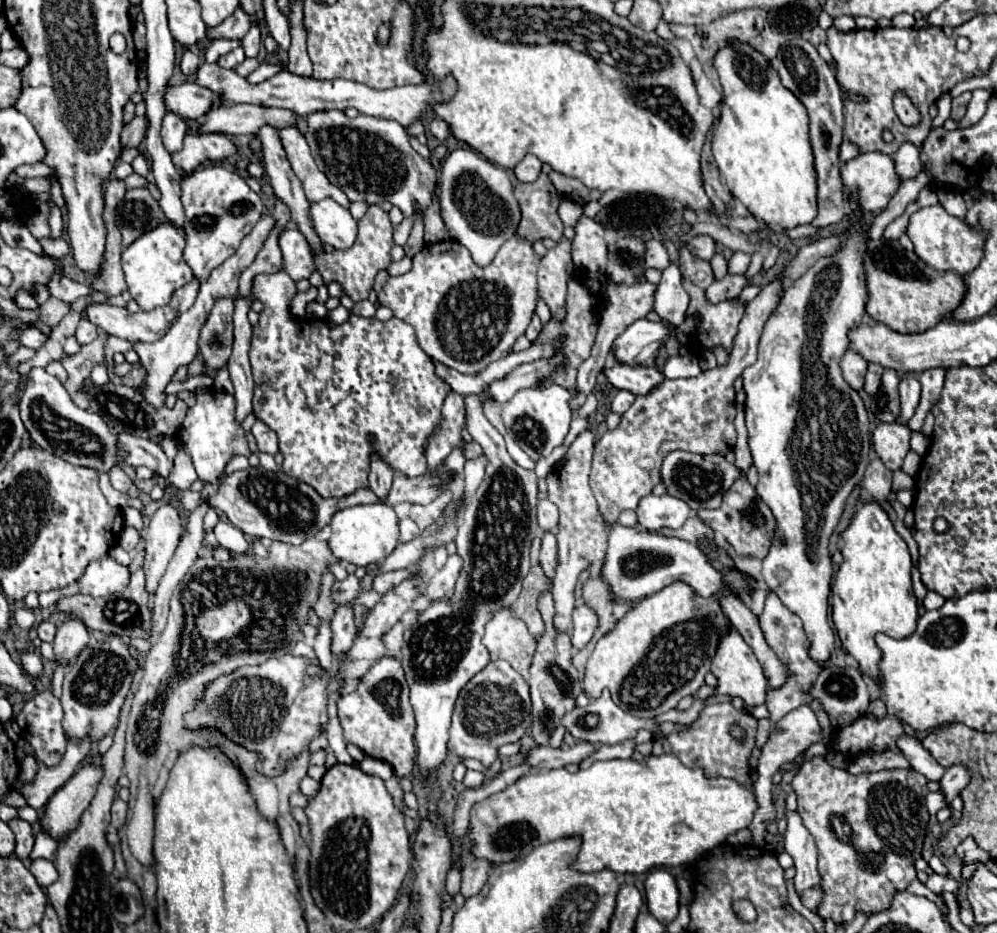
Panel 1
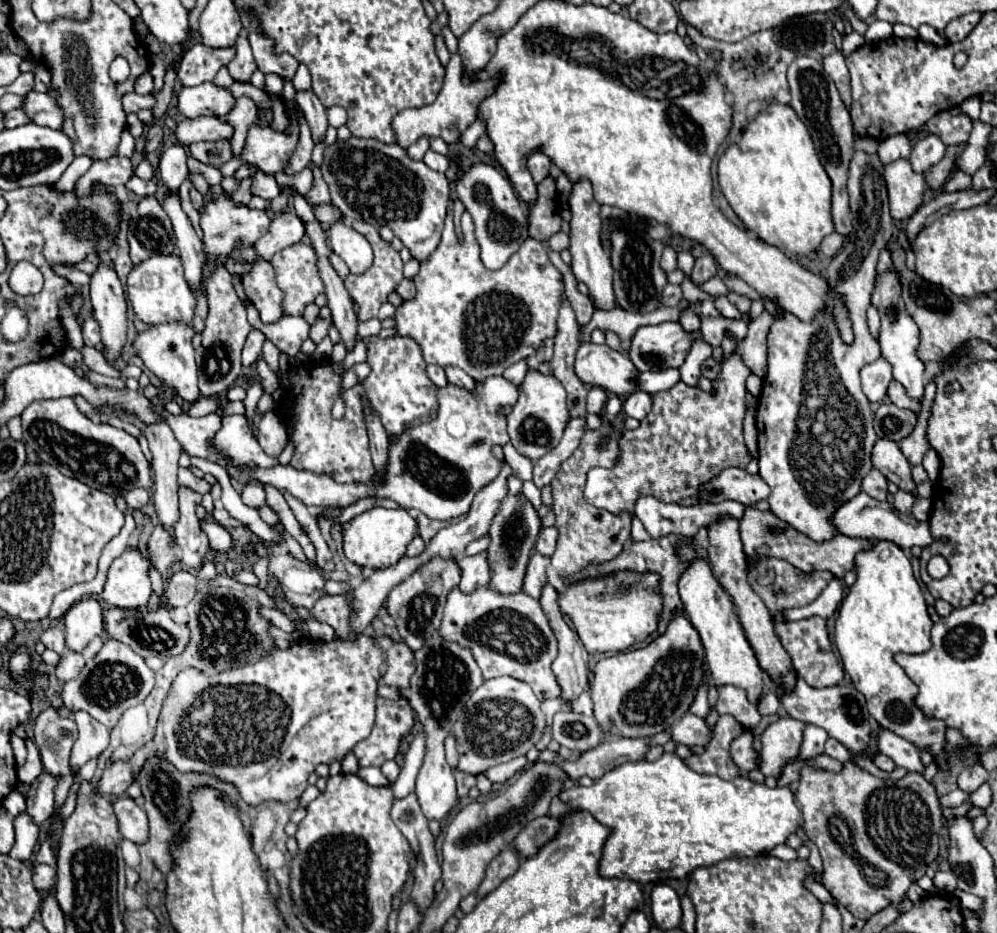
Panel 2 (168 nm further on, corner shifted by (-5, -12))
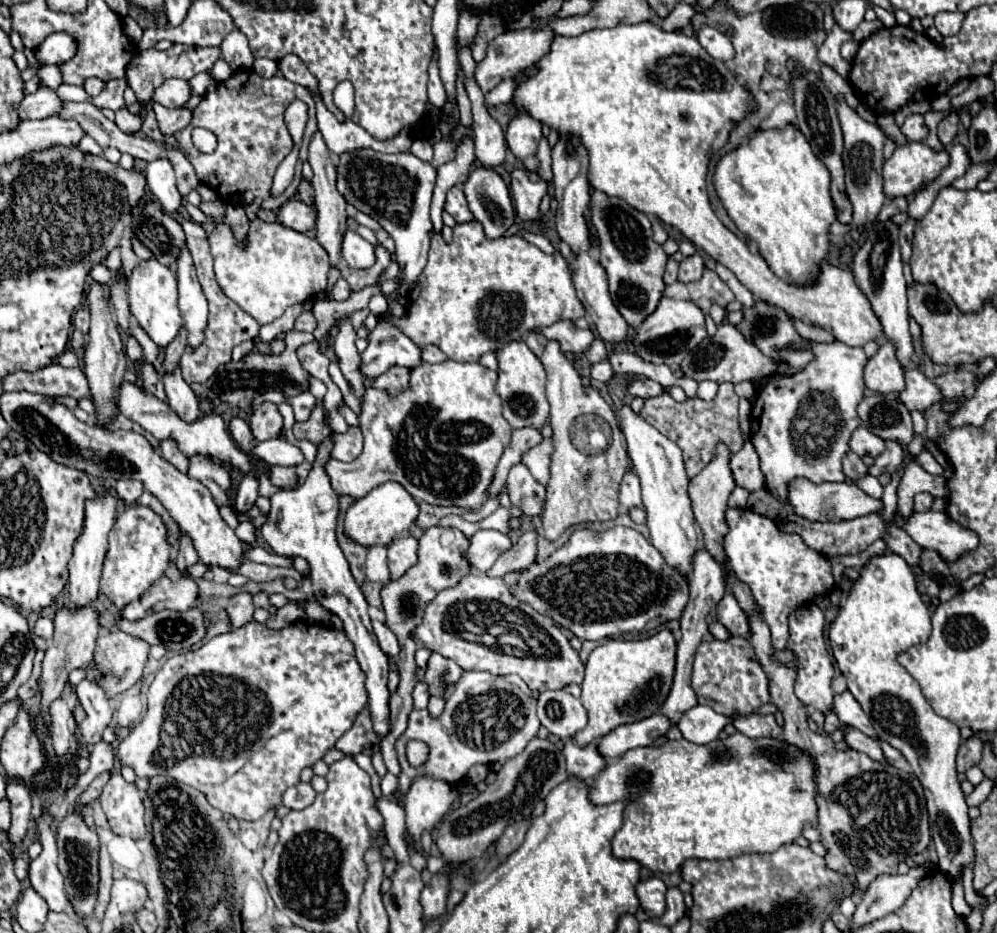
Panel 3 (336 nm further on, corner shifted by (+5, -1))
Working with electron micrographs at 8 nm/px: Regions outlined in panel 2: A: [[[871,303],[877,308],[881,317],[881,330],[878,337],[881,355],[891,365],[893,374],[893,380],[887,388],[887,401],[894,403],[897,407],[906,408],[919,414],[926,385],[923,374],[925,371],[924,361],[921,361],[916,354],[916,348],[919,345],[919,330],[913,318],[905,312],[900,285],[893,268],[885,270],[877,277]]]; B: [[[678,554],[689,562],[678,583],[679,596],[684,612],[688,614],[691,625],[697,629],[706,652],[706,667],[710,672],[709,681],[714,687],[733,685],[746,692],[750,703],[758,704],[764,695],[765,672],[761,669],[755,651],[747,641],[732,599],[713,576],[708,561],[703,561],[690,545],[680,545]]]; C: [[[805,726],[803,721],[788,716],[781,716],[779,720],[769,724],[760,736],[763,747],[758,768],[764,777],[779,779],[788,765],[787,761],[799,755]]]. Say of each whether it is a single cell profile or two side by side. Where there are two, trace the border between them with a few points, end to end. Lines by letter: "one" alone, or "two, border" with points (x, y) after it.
A: two, border (893, 380), (896, 380), (902, 386), (908, 396), (921, 400)
B: one
C: one

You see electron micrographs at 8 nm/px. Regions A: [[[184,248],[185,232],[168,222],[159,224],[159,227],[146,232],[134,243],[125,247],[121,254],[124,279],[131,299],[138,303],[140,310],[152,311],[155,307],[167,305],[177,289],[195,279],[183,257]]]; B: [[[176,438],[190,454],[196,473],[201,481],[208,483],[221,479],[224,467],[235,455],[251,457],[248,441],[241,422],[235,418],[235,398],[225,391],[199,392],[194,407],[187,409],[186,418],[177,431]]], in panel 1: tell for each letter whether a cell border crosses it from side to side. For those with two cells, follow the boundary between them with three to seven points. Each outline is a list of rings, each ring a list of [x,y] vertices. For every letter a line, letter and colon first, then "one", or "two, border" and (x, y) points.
A: one
B: one

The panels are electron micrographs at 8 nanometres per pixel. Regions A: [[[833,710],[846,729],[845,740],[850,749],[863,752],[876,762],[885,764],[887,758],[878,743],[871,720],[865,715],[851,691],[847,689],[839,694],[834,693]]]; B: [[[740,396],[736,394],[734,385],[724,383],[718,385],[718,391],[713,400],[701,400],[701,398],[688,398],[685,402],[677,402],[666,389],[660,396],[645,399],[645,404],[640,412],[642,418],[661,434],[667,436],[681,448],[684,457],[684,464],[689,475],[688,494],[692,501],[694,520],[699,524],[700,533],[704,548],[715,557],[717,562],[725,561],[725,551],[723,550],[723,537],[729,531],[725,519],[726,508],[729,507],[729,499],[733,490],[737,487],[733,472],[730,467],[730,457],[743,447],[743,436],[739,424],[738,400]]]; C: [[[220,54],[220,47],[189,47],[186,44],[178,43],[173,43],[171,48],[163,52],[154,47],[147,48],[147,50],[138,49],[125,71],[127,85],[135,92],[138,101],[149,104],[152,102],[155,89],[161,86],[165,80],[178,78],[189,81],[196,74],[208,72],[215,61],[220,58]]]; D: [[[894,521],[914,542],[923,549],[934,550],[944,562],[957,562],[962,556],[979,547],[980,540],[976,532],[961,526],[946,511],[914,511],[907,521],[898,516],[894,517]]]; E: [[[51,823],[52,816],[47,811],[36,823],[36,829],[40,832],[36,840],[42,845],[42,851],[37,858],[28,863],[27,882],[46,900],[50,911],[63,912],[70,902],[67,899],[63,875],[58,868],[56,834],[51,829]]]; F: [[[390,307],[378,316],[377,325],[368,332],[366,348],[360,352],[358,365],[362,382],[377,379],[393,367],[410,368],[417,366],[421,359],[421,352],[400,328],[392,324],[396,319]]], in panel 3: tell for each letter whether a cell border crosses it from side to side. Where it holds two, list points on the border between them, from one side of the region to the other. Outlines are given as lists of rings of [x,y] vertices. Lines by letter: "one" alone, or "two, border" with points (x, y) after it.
A: two, border (844, 727), (846, 725), (852, 726), (876, 738)
B: two, border (732, 452), (720, 440), (713, 448), (713, 455), (709, 461), (690, 479)
C: one
D: one
E: one
F: one

